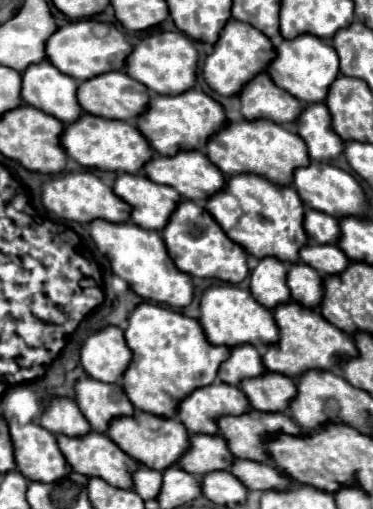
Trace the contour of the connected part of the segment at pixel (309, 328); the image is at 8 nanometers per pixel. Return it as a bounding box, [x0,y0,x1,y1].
[261,302,357,378]

